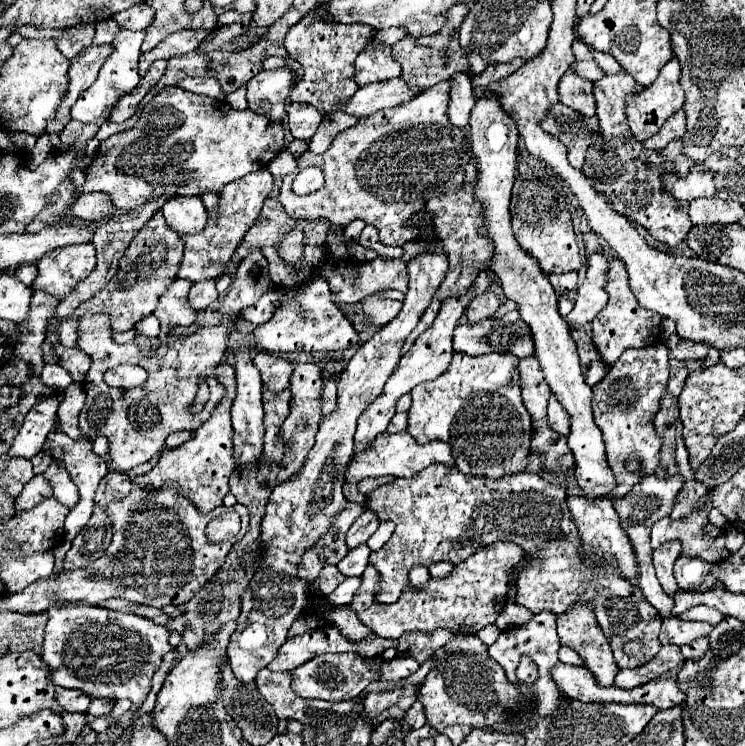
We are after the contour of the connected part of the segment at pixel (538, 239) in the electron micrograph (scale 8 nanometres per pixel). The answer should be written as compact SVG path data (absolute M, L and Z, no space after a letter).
M536 174L518 176L512 188L510 216L512 216L512 232L520 248L538 260L540 270L544 274L564 274L580 270L582 262L574 238L570 208L566 202L566 192L560 188L558 182Z

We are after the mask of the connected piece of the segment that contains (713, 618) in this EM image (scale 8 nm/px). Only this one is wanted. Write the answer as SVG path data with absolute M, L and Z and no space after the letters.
M694 606L688 612L684 612L680 618L686 618L686 620L706 620L712 626L716 626L718 620L724 618L724 614L718 612L718 610L714 610L714 608L708 608L708 606Z

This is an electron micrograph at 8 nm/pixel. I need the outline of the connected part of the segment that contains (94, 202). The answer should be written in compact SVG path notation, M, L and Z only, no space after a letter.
M104 192L82 194L72 206L72 216L86 220L86 222L102 222L114 214L116 214L116 208L110 202L108 194Z

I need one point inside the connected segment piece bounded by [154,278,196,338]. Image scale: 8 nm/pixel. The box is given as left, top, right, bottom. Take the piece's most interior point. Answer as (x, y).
(173, 309)

